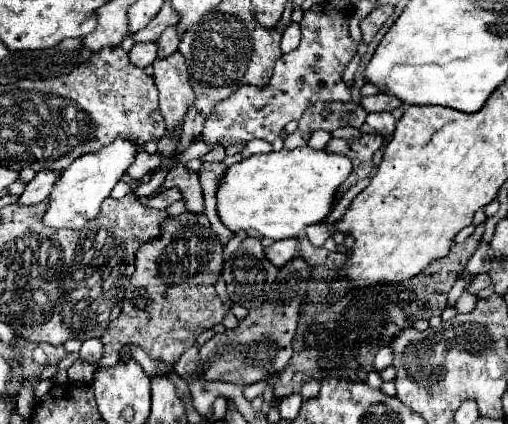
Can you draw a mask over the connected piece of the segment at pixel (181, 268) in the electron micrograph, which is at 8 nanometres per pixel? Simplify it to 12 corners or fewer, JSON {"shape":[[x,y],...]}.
{"shape":[[183,212],[141,244],[99,366],[175,366],[229,312],[223,246]]}

